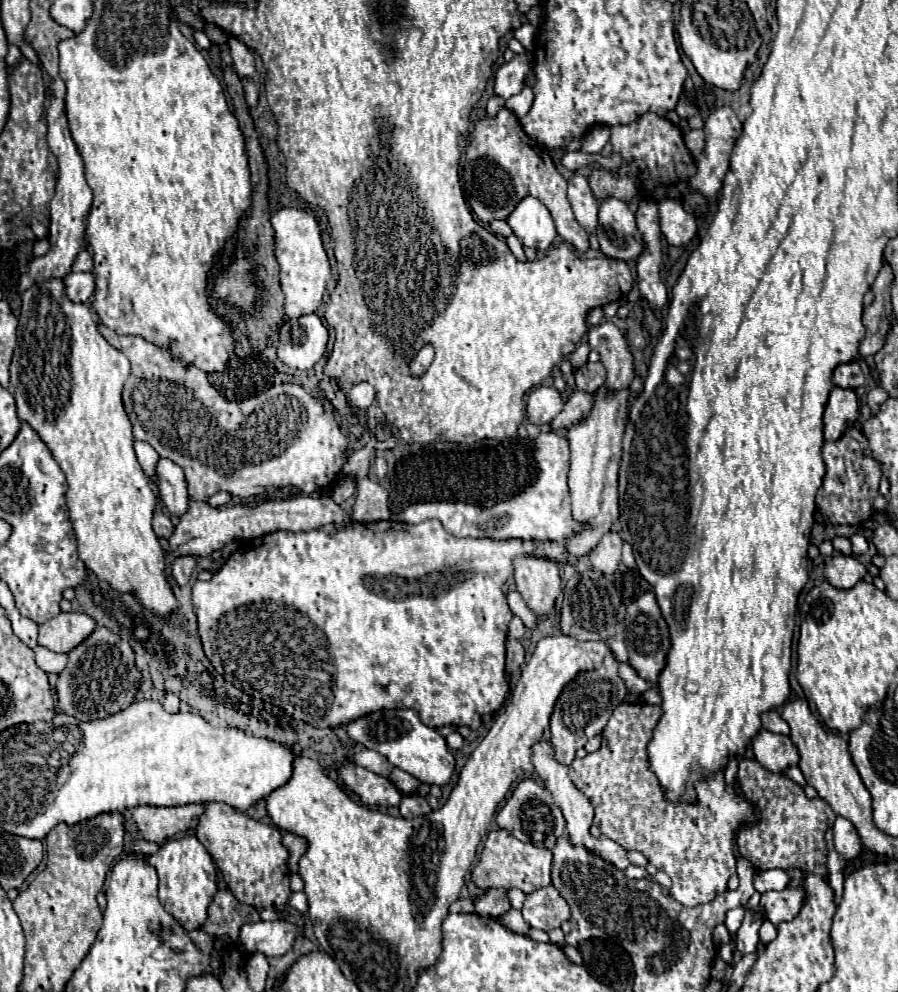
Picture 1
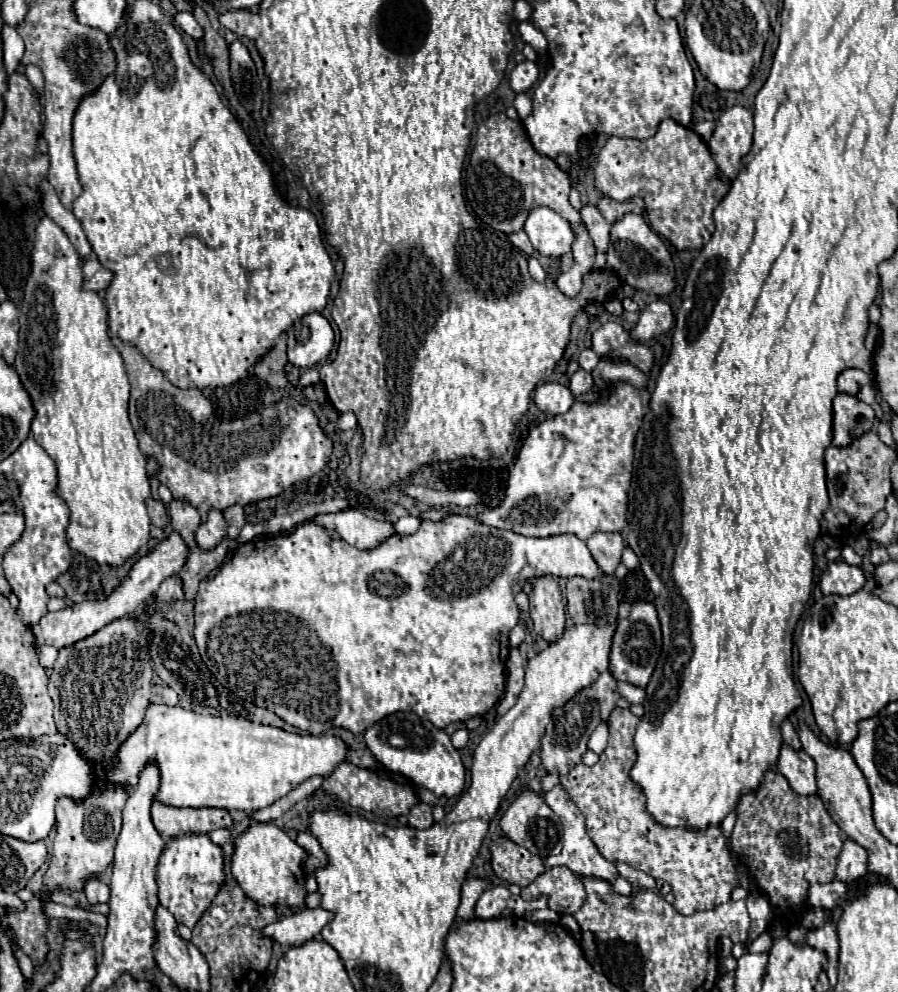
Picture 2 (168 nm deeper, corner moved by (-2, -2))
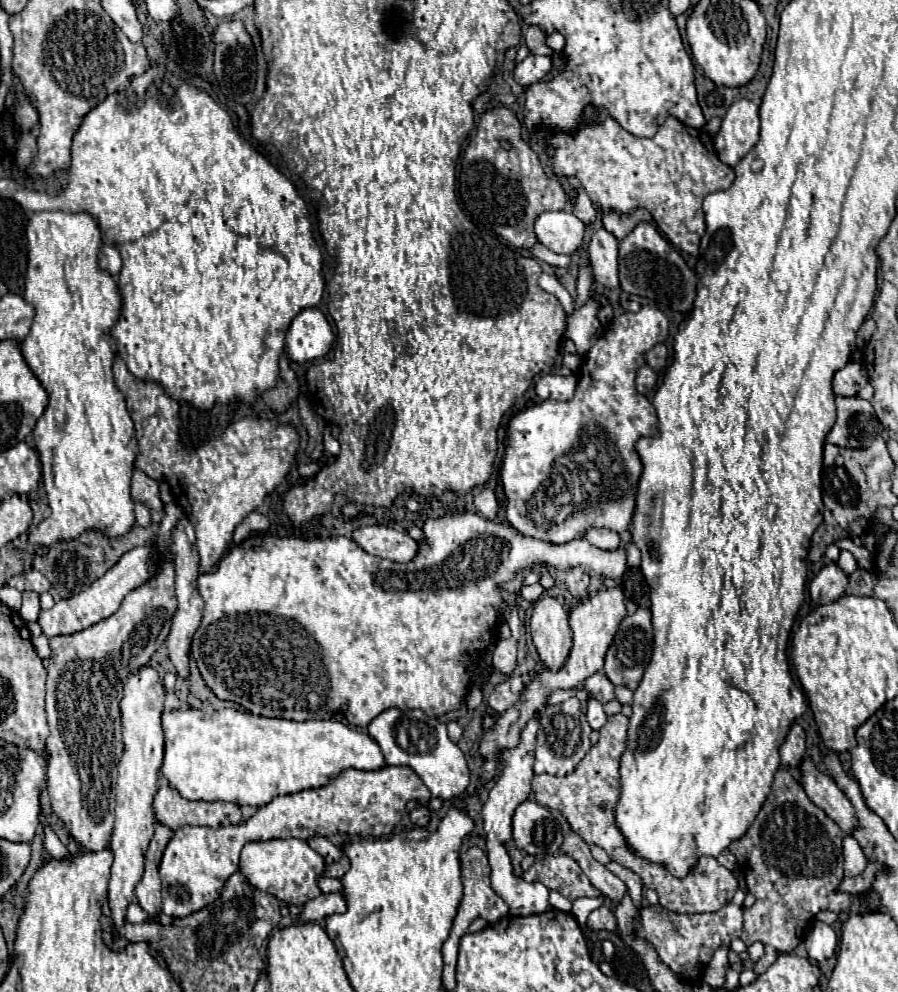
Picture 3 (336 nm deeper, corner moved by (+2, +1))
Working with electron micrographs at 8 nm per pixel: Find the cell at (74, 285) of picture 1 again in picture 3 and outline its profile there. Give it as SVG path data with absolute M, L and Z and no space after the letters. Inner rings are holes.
M104 244L98 254L98 266L100 266L100 270L108 272L110 276L118 276L120 268L122 268L122 258L118 254L118 248L112 244Z

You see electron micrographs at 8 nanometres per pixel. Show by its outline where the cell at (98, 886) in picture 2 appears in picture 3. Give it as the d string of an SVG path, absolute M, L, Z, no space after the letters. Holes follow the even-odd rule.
M46 828L44 832L46 832L46 842L44 842L44 846L46 846L46 850L52 854L52 858L56 858L56 860L68 860L68 858L72 858L70 848L60 842L60 838L52 832L52 828Z

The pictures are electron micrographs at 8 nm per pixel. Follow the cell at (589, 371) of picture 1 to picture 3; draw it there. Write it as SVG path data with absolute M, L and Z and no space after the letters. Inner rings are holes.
M644 364L644 366L640 366L638 372L636 372L636 390L638 390L640 394L648 394L648 392L654 388L656 380L658 380L658 374L656 374L650 366Z

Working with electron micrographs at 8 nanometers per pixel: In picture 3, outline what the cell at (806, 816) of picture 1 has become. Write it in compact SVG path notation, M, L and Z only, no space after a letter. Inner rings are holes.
M780 768L774 774L772 792L768 794L756 820L744 836L740 836L728 846L746 872L750 892L756 896L754 906L744 910L744 930L740 936L746 946L754 942L762 942L766 946L766 956L754 964L756 974L762 974L774 962L776 956L792 952L802 942L806 928L814 922L820 910L832 910L836 914L848 912L852 896L836 894L836 886L842 880L842 838L844 834L840 826L832 818L828 818L824 810L820 810L808 800L802 786L788 768Z

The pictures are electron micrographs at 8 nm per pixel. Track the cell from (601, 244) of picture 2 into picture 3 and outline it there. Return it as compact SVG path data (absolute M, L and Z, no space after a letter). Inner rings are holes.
M600 228L594 232L588 246L594 282L616 288L618 286L618 240L608 230Z

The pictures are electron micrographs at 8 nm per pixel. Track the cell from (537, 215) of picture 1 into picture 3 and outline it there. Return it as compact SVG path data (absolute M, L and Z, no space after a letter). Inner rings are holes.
M542 212L534 222L538 242L556 254L572 254L584 238L584 224L570 212Z

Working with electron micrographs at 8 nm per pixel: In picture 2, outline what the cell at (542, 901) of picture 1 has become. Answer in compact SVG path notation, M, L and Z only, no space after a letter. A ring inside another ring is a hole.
M564 865L552 867L546 873L540 873L530 885L522 887L524 899L534 899L540 893L546 893L550 897L548 907L560 915L576 913L586 899L582 877L572 873Z

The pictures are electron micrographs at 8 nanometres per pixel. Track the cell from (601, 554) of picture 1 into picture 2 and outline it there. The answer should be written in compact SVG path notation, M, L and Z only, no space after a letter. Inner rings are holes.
M594 533L588 539L588 549L590 549L592 557L598 561L600 569L606 575L612 575L612 571L620 563L624 541L622 541L620 533Z

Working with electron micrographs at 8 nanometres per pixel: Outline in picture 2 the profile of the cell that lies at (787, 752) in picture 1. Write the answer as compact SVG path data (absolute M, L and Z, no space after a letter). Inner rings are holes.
M782 745L776 767L790 781L790 787L798 795L816 795L816 763L810 755L806 755L804 751L794 751L788 745Z

